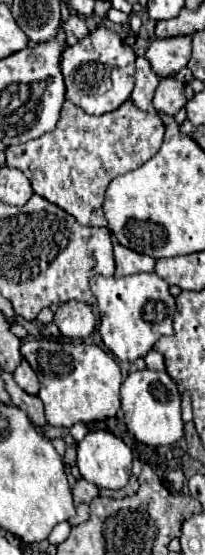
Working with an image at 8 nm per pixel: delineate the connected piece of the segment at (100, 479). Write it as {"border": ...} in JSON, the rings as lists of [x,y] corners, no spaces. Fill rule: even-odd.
{"border":[[[90,432],[82,442],[78,442],[76,466],[84,480],[98,488],[118,490],[128,484],[132,450],[112,432]]]}

